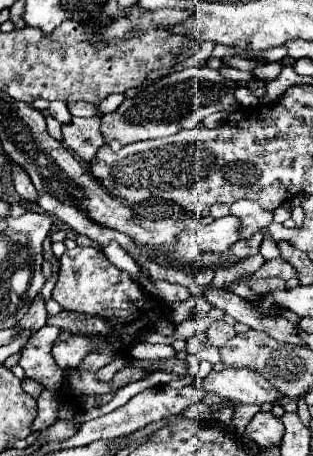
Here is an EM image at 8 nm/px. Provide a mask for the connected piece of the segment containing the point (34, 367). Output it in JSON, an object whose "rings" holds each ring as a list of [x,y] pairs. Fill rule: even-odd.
{"rings":[[[44,326],[32,334],[30,344],[22,350],[20,366],[26,376],[42,382],[46,388],[58,390],[62,384],[62,370],[56,366],[51,355],[52,342],[58,338],[56,326]]]}

